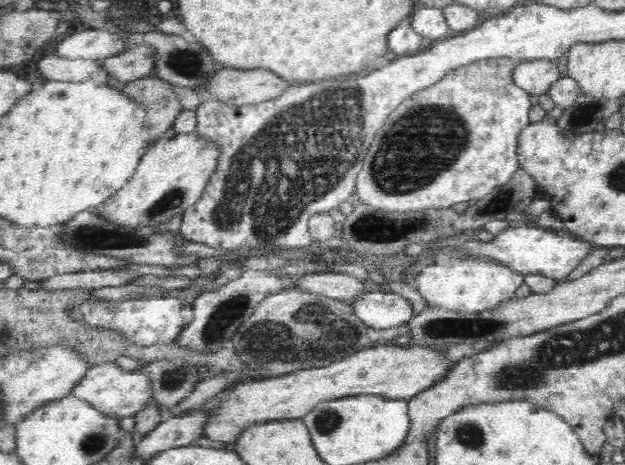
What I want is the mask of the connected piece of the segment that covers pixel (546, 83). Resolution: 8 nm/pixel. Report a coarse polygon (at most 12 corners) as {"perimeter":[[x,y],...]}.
{"perimeter":[[558,59],[528,60],[514,83],[542,95],[562,80]]}

